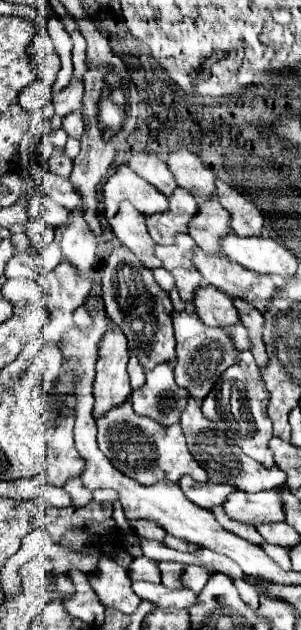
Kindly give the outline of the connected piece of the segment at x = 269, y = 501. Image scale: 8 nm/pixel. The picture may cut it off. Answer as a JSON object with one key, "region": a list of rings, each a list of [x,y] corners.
{"region":[[[266,490],[266,492],[256,492],[256,494],[236,492],[224,504],[224,510],[228,512],[228,518],[236,522],[252,524],[252,526],[284,520],[280,494],[276,490]]]}

